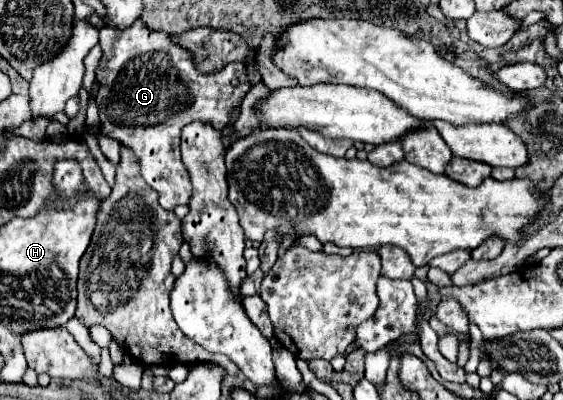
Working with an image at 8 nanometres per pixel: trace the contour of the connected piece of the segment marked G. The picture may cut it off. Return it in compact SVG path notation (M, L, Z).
M138 18L132 26L126 30L110 30L114 40L112 44L100 46L102 58L96 66L96 80L100 84L96 104L98 104L98 116L100 116L100 128L98 132L102 136L110 136L130 148L140 164L142 178L160 194L160 206L164 210L174 210L178 204L188 204L192 196L192 184L188 178L188 172L180 160L180 132L188 122L200 120L210 122L214 130L224 130L232 122L232 112L240 108L242 98L252 88L246 66L242 62L228 64L218 74L200 74L196 70L196 64L192 62L190 52L174 44L168 34L164 32L152 32L146 28L146 24Z

